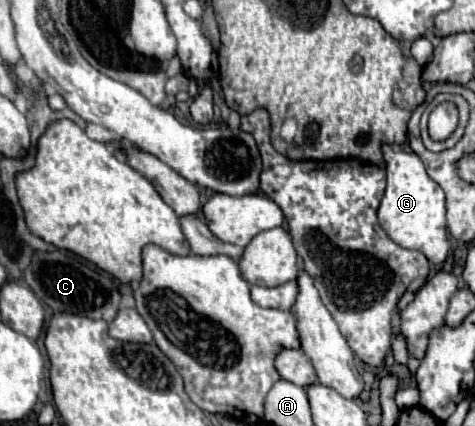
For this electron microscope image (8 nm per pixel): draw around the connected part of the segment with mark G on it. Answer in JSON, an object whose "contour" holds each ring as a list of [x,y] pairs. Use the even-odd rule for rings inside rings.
{"contour":[[[384,145],[382,153],[388,173],[386,193],[378,207],[378,221],[382,229],[400,247],[422,251],[428,257],[428,261],[442,263],[450,249],[446,239],[446,207],[442,187],[428,177],[416,153],[400,151],[390,145]]]}

